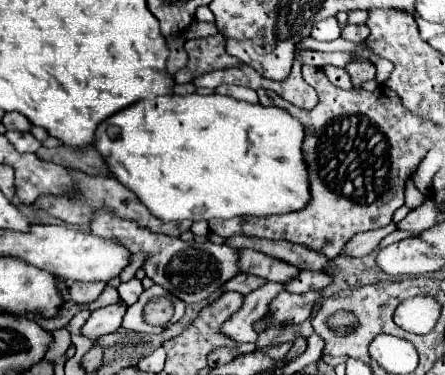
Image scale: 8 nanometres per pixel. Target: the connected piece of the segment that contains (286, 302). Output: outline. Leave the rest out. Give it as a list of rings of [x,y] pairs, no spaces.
[[[282,291],[278,297],[270,303],[270,313],[272,313],[272,325],[298,325],[306,321],[312,315],[314,303],[320,299],[320,291],[308,291],[308,293],[288,293]]]

